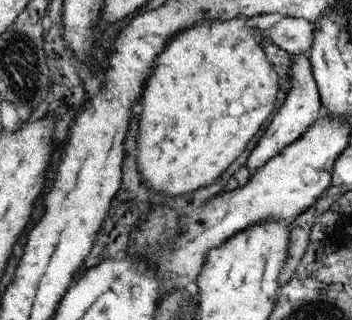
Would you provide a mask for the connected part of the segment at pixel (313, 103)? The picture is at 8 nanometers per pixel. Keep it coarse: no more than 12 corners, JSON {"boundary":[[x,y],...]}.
{"boundary":[[308,54],[245,165],[254,173],[315,124],[322,108]]}

